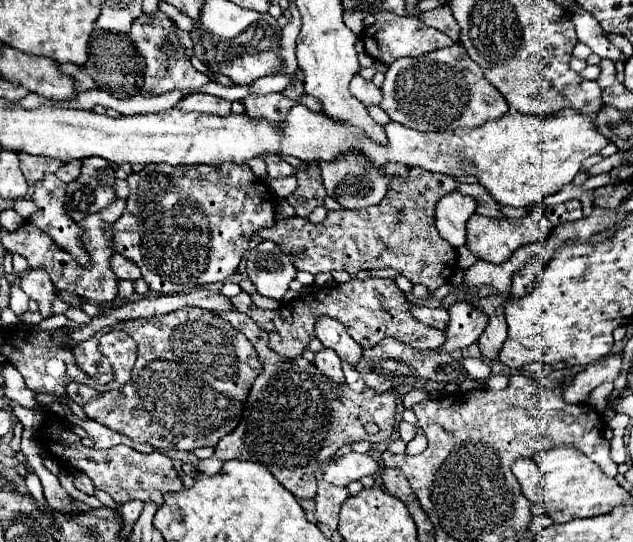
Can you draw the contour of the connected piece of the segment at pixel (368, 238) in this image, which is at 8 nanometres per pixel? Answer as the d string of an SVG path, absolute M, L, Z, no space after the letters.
M412 167L408 173L410 173L408 179L402 179L398 175L392 179L392 187L390 187L388 195L378 205L370 205L364 209L328 211L328 215L322 223L312 223L302 217L280 219L274 223L274 227L258 231L258 235L262 239L274 241L282 251L292 255L296 269L308 271L312 275L322 273L322 271L348 271L350 275L356 275L358 271L366 271L366 269L392 267L392 269L400 271L414 285L422 283L430 291L434 291L440 285L450 283L452 275L456 271L454 269L454 263L456 263L454 247L448 245L448 241L444 241L444 237L440 237L440 233L434 225L434 207L444 193L450 193L452 189L456 189L456 181L442 173L428 173L426 169L420 169L420 167Z

